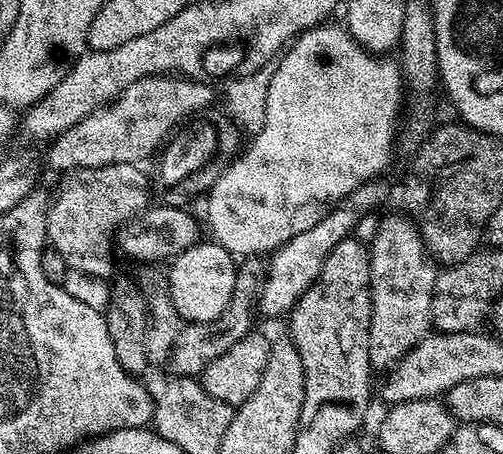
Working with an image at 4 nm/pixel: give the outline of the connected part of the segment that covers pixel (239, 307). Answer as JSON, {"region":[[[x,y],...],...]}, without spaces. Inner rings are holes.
{"region":[[[252,256],[245,257],[239,263],[232,299],[228,308],[222,312],[222,316],[209,322],[190,322],[181,325],[176,332],[173,346],[166,355],[166,362],[173,370],[171,373],[175,377],[195,379],[204,371],[206,364],[214,364],[214,360],[218,360],[218,356],[222,356],[222,352],[226,352],[226,348],[238,344],[238,340],[242,340],[242,336],[250,333],[253,329],[252,309],[253,312],[257,309],[262,289],[262,275],[265,270],[266,266],[263,261]]]}

